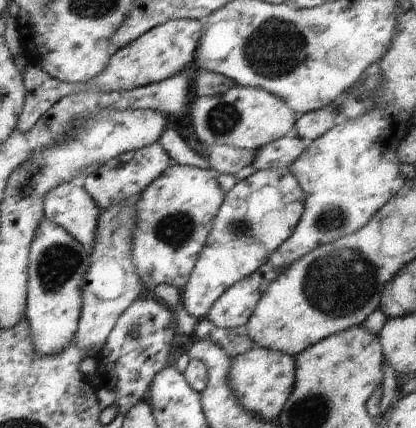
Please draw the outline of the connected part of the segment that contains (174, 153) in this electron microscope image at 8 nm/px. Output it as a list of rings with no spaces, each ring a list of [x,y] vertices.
[[[175,125],[163,131],[158,143],[167,152],[172,163],[210,169],[207,159],[203,159],[199,152],[190,149],[187,142],[177,133]]]

